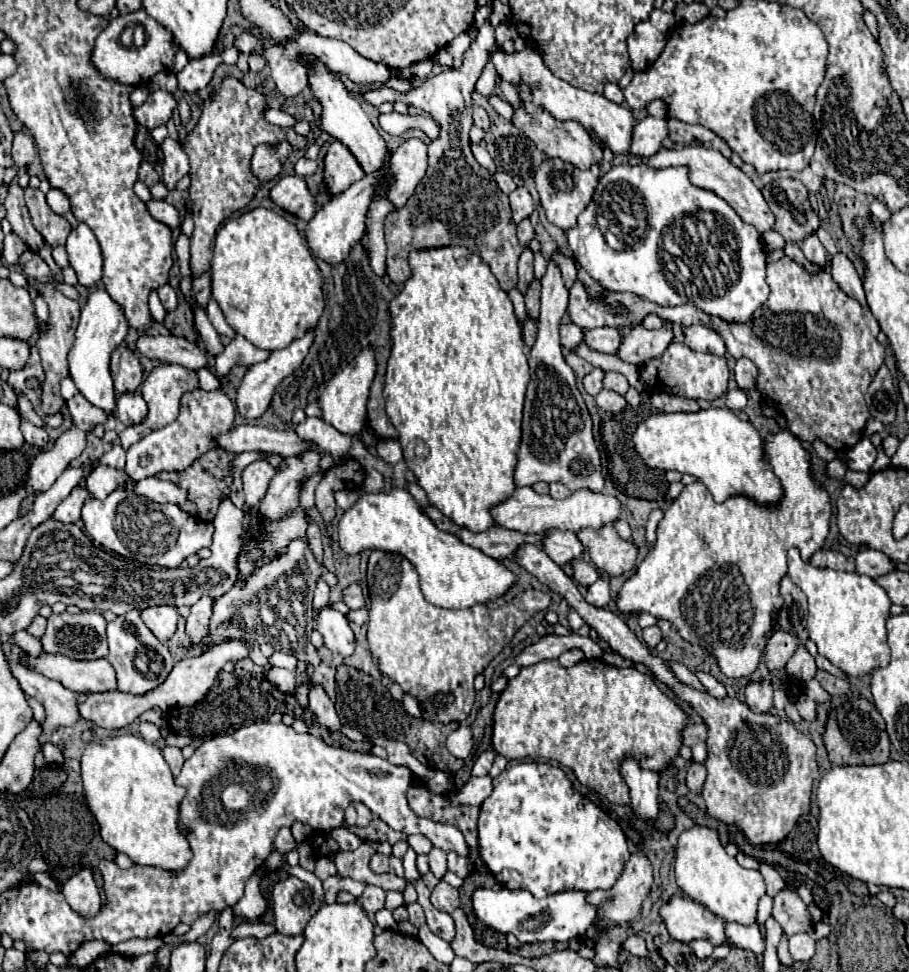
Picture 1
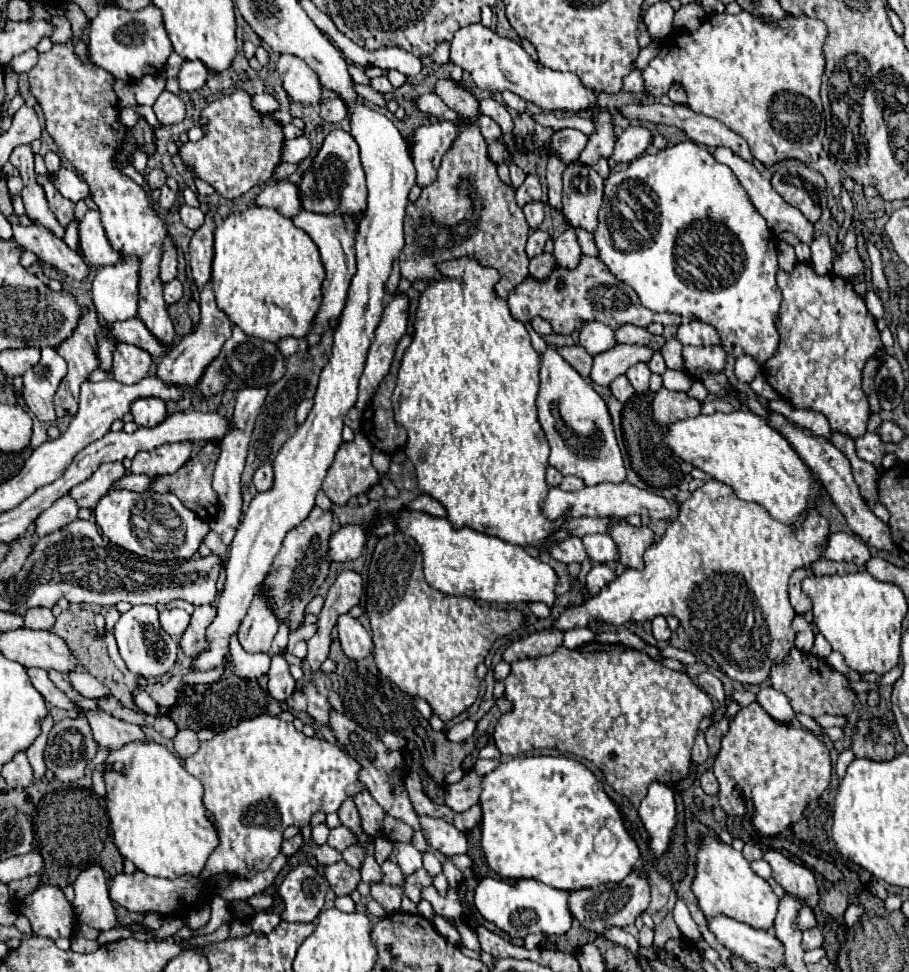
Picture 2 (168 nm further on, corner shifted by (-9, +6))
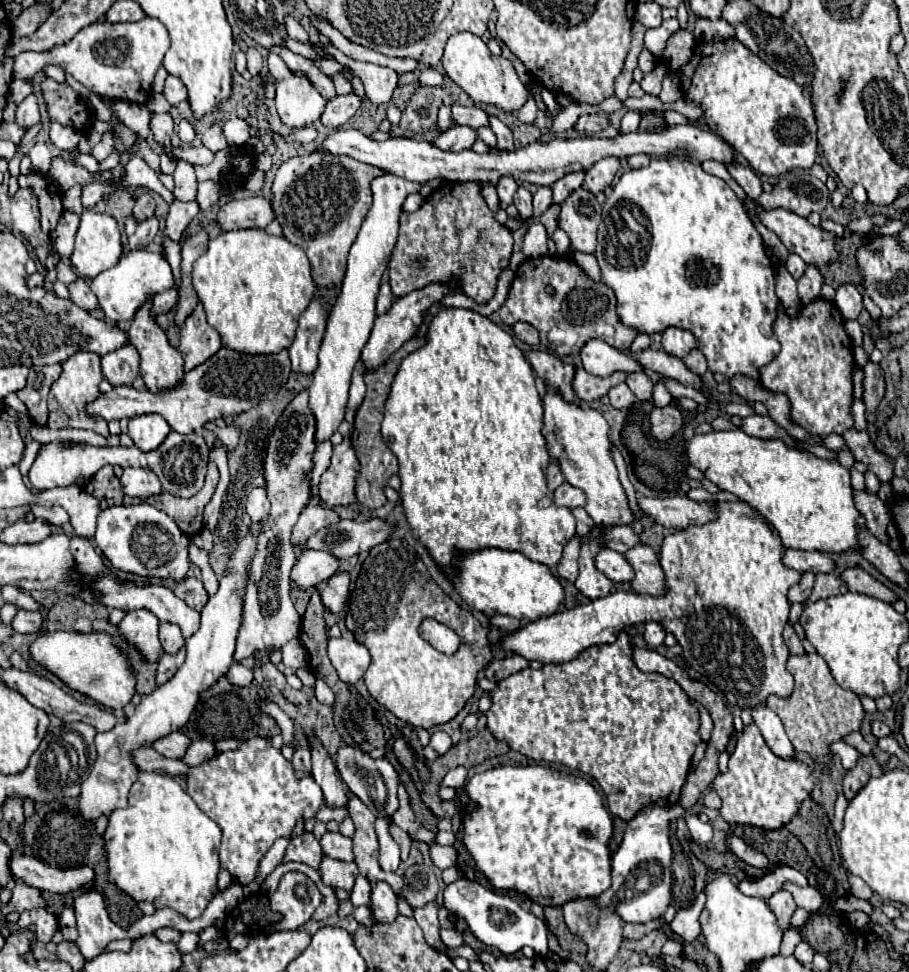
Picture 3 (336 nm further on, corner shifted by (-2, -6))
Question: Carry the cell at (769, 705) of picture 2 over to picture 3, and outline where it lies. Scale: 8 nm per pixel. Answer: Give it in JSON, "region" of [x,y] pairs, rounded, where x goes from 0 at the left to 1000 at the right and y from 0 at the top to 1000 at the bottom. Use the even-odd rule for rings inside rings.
{"region":[[[835,726],[833,730],[828,730],[828,741],[831,741],[831,747],[837,751],[844,767],[857,780],[872,780],[875,778],[875,770],[868,763],[864,749],[861,749],[859,741],[855,739],[855,735],[850,735],[850,730],[846,730],[844,726]]]}

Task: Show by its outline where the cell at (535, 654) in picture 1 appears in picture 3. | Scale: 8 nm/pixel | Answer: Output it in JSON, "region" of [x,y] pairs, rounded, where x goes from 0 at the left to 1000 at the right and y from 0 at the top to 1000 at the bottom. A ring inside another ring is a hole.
{"region":[[[564,673],[564,675],[558,675],[553,679],[542,679],[534,687],[534,698],[536,700],[542,700],[542,702],[549,702],[549,700],[553,700],[553,698],[558,698],[558,695],[562,695],[562,693],[567,693],[567,691],[580,687],[580,685],[582,683],[580,683],[578,677]]]}

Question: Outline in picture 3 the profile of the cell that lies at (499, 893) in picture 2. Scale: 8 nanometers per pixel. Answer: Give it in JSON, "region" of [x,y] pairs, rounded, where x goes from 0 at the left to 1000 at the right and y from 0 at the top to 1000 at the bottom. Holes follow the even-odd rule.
{"region":[[[505,903],[494,909],[487,918],[487,932],[496,940],[509,944],[527,969],[531,969],[534,973],[542,973],[553,981],[567,981],[575,973],[584,973],[593,984],[600,984],[604,979],[600,951],[589,940],[575,936],[564,924],[534,914],[523,905]]]}

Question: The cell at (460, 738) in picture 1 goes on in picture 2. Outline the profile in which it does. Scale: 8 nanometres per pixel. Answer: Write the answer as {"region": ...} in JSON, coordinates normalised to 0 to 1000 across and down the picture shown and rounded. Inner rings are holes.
{"region":[[[508,741],[504,745],[499,745],[495,751],[493,751],[493,761],[497,763],[515,763],[519,759],[524,751],[524,743],[521,741]]]}

